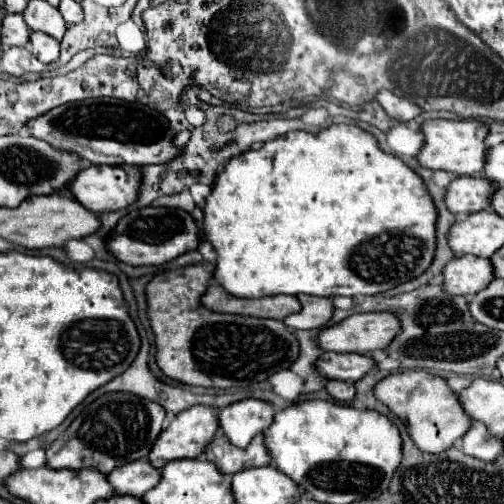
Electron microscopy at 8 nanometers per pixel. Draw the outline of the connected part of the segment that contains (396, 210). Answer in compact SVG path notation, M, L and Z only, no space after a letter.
M331 124L329 128L321 132L289 132L287 136L275 138L271 142L265 142L261 150L249 150L229 160L223 172L217 174L215 186L205 202L205 222L203 222L203 242L211 242L217 250L219 258L215 262L215 278L221 282L221 286L237 296L237 298L263 298L273 294L309 294L314 296L334 297L349 296L353 298L357 294L371 296L387 292L403 282L409 282L417 276L421 276L433 262L435 248L437 248L437 208L431 200L431 194L423 182L423 178L411 170L403 160L399 160L393 154L385 154L379 148L379 142L373 134L365 132L359 126L351 124Z

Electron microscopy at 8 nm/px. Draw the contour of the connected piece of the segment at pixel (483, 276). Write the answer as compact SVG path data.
M459 256L451 260L443 270L443 288L449 294L473 296L489 286L495 278L489 258Z

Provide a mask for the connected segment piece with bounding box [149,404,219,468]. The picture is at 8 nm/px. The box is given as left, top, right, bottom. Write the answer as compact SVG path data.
M193 406L173 418L173 422L161 432L157 438L157 444L153 444L153 450L149 452L149 462L155 468L163 468L171 460L179 458L197 458L203 454L205 446L213 440L213 436L219 430L219 420L217 420L217 410L213 406Z

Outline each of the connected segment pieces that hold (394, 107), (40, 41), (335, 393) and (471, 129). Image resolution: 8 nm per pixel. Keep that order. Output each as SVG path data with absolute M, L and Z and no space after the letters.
M379 90L375 100L383 106L387 116L391 116L393 120L399 120L399 122L413 120L413 118L417 118L421 114L421 108L415 102L411 102L405 96L397 96L397 94L389 92L389 90Z
M31 32L29 44L31 44L33 56L43 64L51 64L59 56L59 42L53 40L51 36L45 36L43 32Z
M329 380L327 382L327 392L337 400L337 402L345 402L349 404L355 396L355 386L353 384L347 384L347 382L341 382L341 380Z
M427 120L421 130L425 132L425 148L417 154L417 160L431 170L447 170L459 176L475 176L483 172L487 146L485 138L489 126L481 120Z

